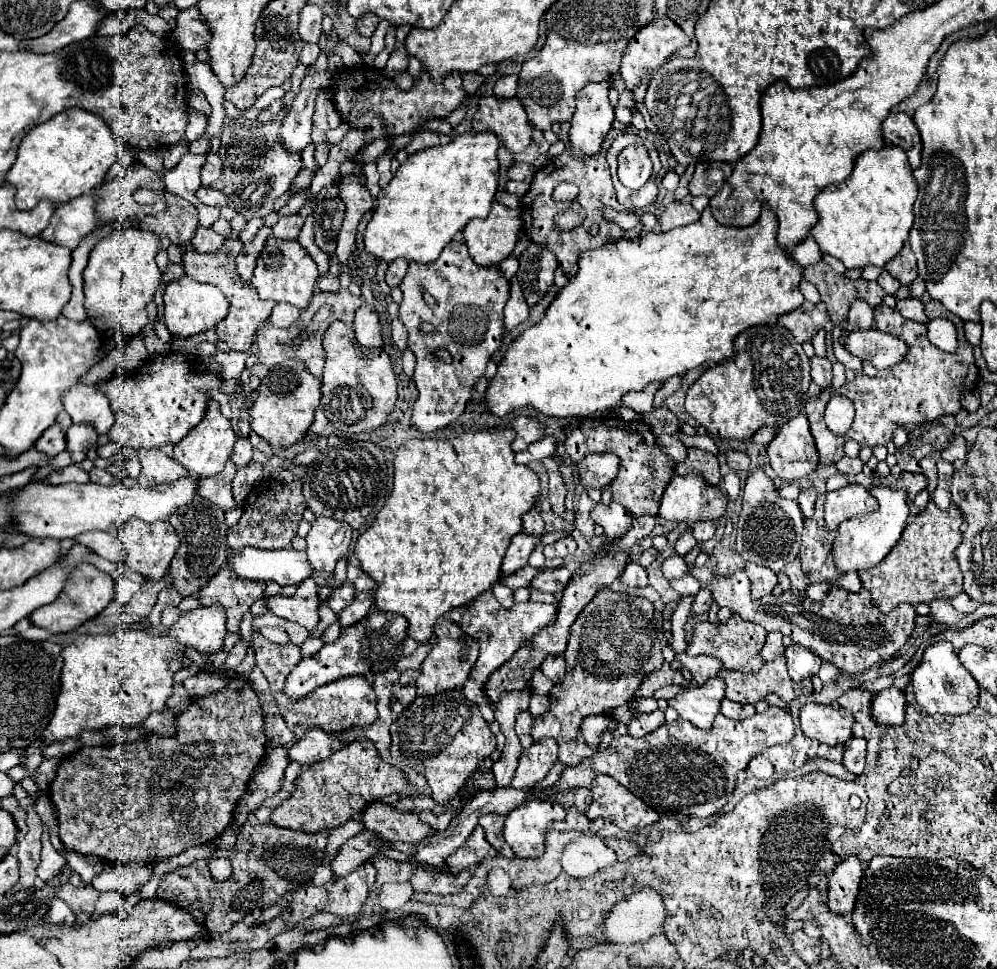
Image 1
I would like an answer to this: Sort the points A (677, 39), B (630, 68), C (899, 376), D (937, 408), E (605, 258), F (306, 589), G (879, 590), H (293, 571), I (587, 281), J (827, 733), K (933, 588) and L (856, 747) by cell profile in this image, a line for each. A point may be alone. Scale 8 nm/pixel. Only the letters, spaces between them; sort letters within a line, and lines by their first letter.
A B
C D
E I
F
G K
H
J
L

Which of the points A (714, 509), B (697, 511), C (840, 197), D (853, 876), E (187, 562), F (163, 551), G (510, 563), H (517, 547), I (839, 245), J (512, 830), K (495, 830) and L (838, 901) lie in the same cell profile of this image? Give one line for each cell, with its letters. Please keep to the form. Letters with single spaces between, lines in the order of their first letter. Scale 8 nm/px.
A B
C I
D L
E
F
G H
J
K

